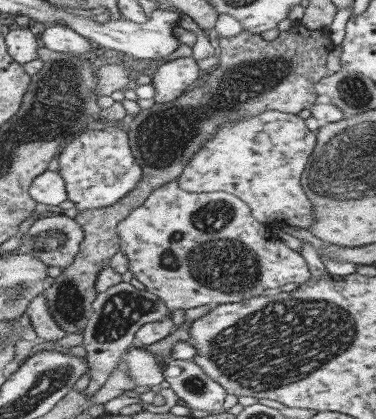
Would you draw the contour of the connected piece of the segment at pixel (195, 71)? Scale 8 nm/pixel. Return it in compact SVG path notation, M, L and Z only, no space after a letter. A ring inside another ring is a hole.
M192 56L165 61L151 79L155 91L153 101L170 103L178 99L190 85L198 81L200 71Z

